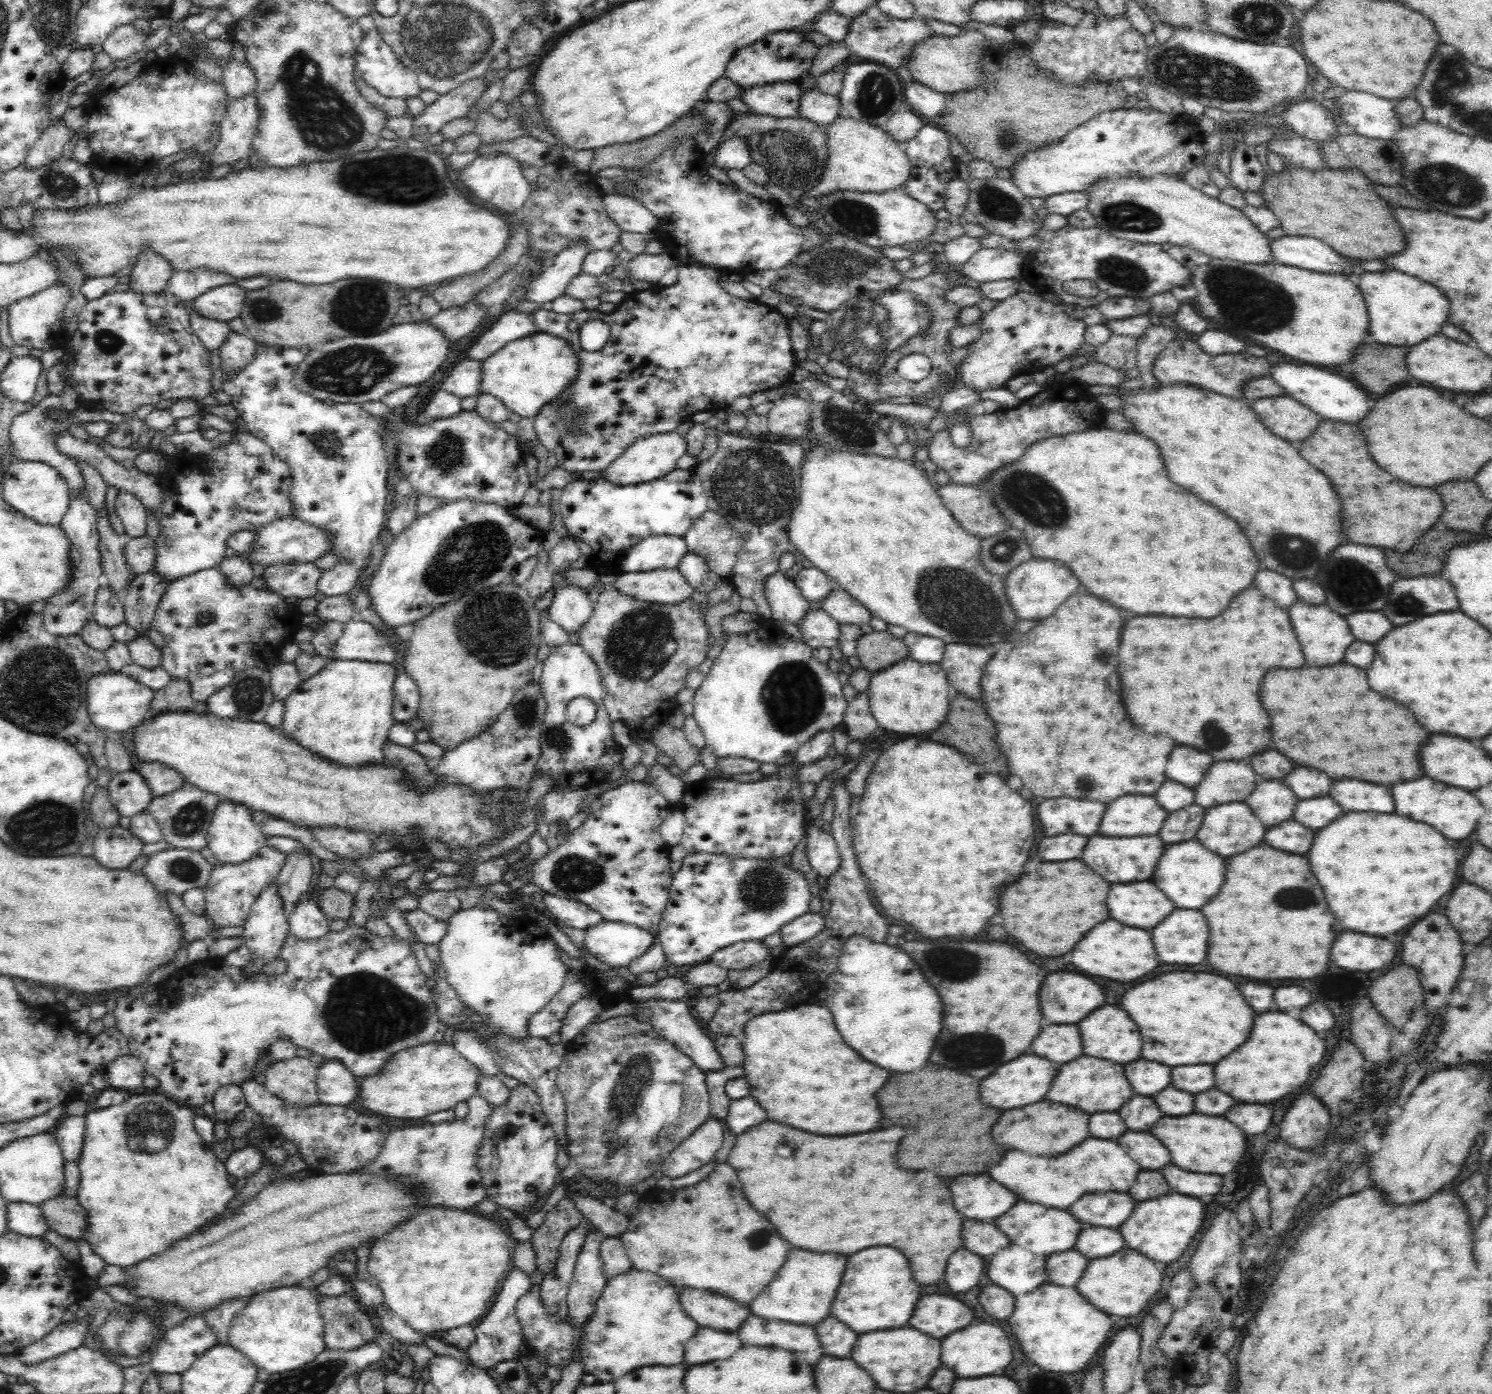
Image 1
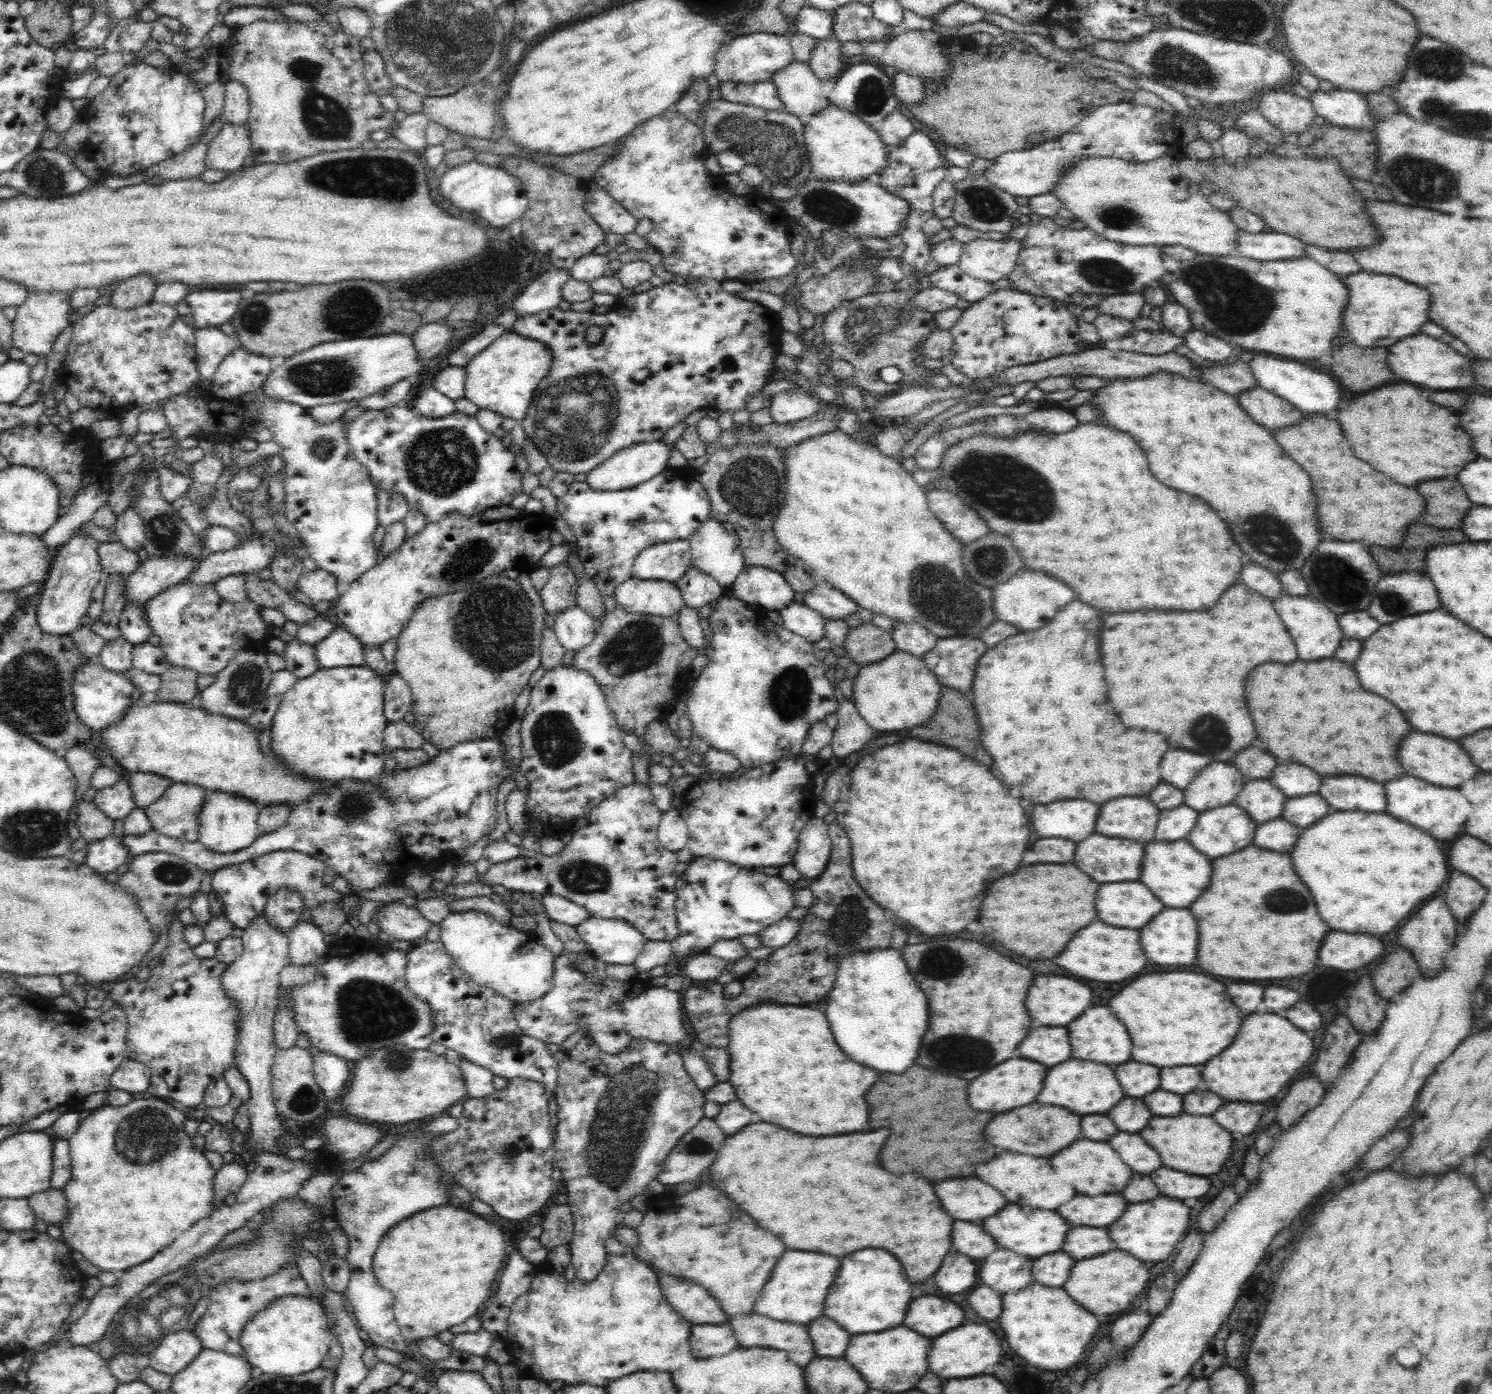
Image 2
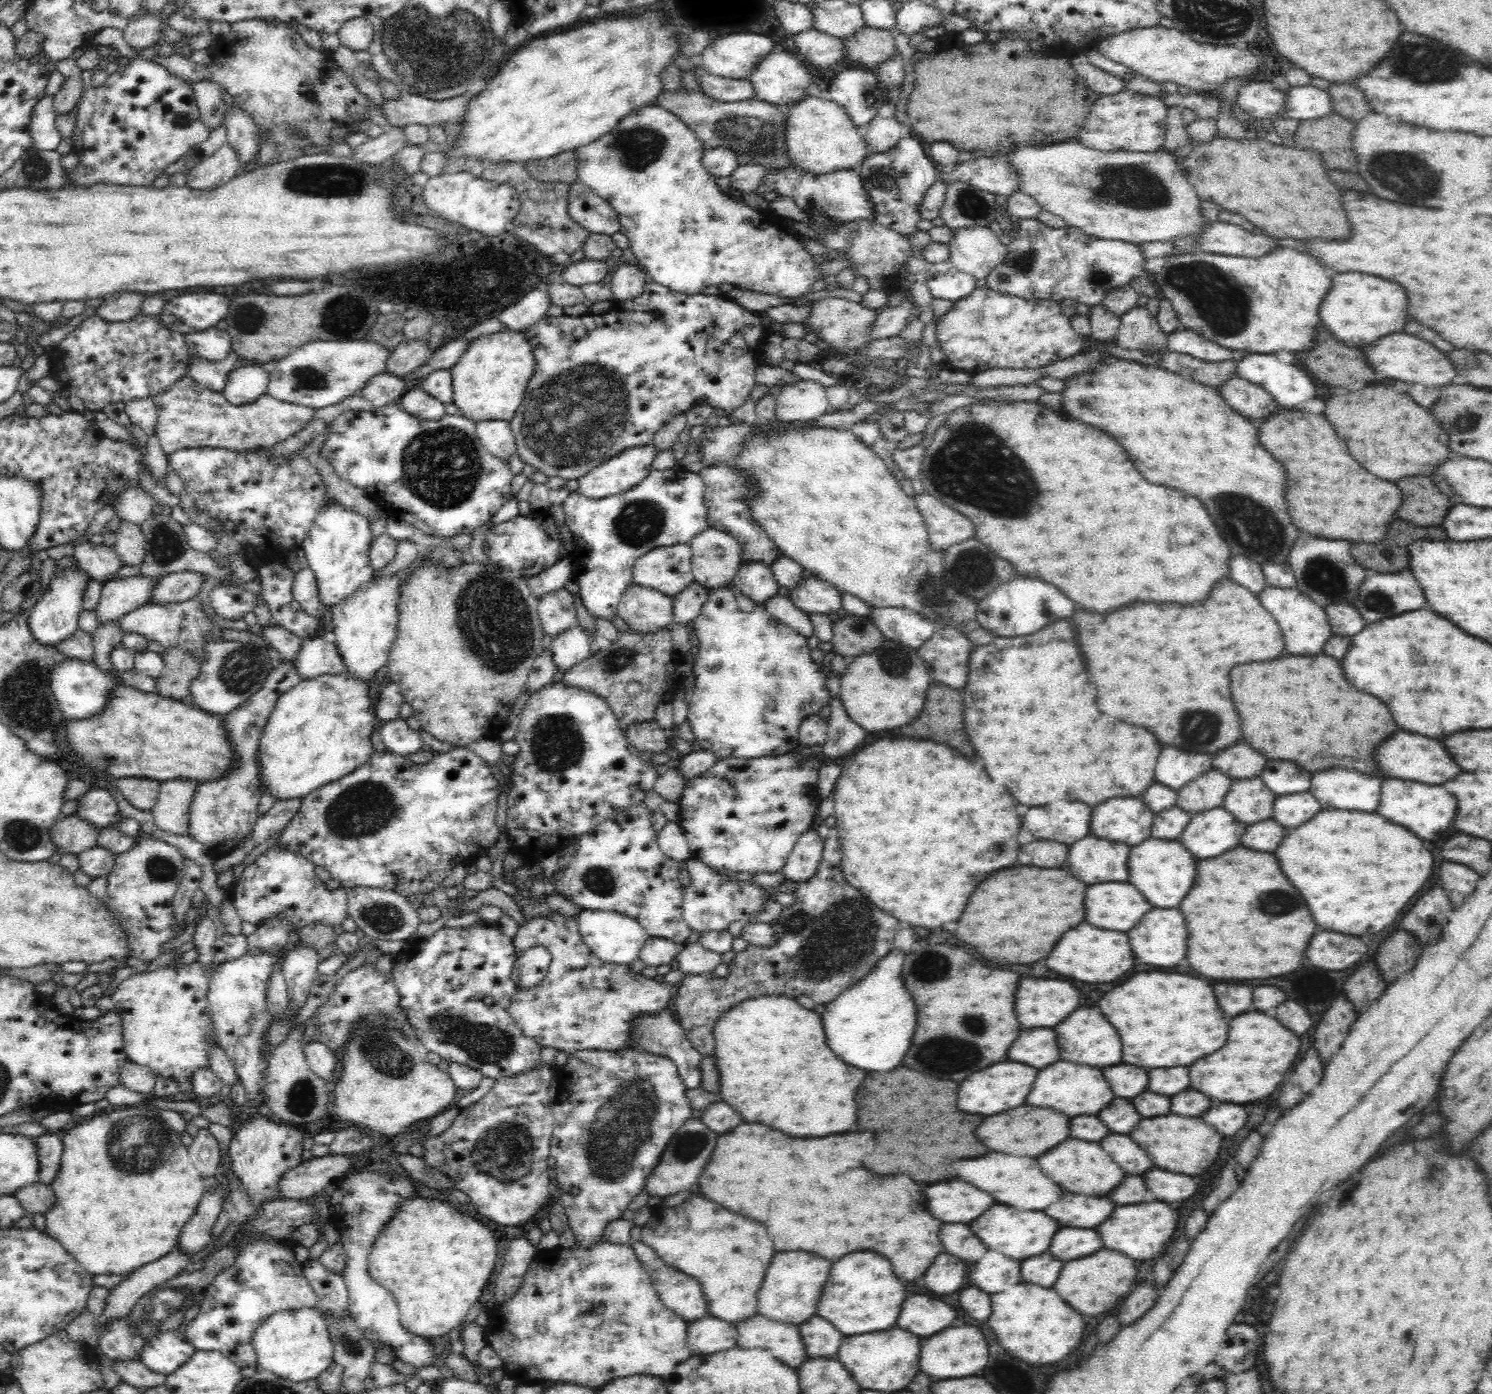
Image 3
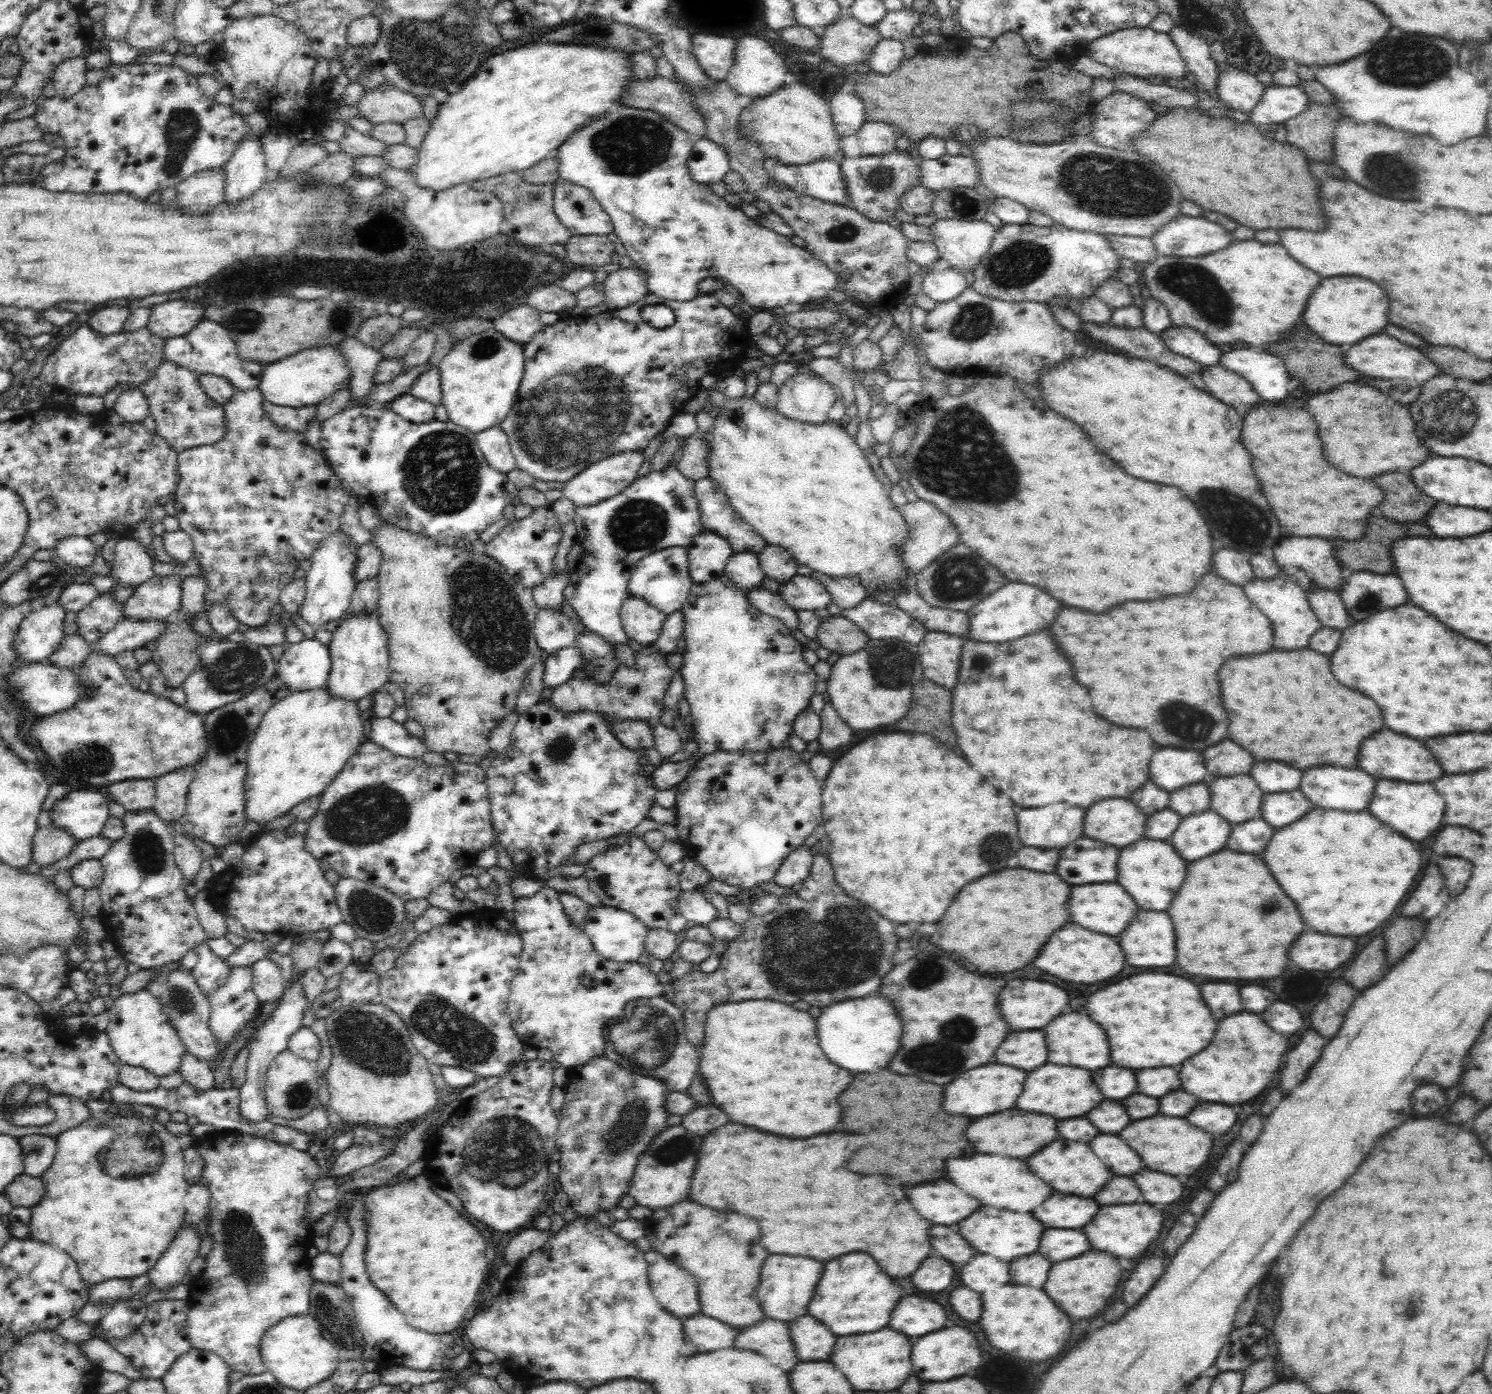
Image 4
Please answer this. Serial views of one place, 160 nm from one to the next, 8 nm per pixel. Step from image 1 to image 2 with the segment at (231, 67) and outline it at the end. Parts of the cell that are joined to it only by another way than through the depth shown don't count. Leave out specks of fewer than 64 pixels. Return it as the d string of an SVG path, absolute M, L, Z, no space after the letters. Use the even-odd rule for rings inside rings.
M228 81L225 85L226 92L222 108L222 118L225 124L247 126L250 103L244 85L240 85L238 81Z

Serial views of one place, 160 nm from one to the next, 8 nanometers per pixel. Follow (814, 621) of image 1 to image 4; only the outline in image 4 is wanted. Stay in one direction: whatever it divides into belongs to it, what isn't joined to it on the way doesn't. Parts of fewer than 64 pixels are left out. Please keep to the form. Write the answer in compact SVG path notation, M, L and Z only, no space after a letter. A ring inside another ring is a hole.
M762 585L745 592L750 604L760 612L777 618L789 629L797 628L799 622L798 617L796 617L796 610L786 604L786 601L778 592L771 593L769 590L764 589Z

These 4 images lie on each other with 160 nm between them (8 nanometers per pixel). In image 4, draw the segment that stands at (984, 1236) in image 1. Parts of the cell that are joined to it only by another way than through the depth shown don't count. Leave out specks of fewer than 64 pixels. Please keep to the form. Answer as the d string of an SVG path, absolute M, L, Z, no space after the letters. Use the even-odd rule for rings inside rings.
M956 1224L954 1226L932 1226L930 1244L940 1256L950 1260L954 1266L966 1264L974 1254L968 1242L964 1242L964 1238L960 1238L960 1234L956 1232Z

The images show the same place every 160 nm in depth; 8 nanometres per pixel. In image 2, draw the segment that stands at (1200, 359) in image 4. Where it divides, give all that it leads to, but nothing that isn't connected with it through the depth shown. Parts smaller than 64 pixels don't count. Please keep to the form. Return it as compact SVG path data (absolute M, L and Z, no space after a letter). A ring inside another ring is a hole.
M1192 329L1183 334L1179 342L1188 347L1196 356L1212 362L1227 360L1236 352L1234 346L1201 330Z

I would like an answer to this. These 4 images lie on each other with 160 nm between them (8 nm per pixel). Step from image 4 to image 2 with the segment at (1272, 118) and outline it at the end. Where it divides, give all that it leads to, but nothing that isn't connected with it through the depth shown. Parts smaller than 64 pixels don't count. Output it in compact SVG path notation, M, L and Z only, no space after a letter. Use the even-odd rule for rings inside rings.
M1318 88L1310 91L1310 96L1306 99L1312 103L1314 116L1321 116L1332 125L1350 128L1364 128L1369 131L1372 131L1372 128L1374 128L1376 118L1368 113L1368 105L1366 105L1366 101L1364 101L1364 97L1362 97L1361 93L1340 88L1333 88L1330 91L1322 91Z

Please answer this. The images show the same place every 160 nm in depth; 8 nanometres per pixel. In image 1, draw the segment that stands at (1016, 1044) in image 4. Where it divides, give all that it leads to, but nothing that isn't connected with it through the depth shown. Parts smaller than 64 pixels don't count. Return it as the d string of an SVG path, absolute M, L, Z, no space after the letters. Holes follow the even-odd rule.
M1046 1026L1032 1040L1030 1050L1050 1062L1070 1062L1082 1056L1082 1042L1078 1026Z

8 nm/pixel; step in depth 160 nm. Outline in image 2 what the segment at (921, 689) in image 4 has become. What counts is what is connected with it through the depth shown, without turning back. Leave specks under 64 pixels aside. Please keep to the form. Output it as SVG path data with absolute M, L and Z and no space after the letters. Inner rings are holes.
M942 687L932 718L929 718L928 722L924 722L924 724L919 724L918 726L904 730L904 736L908 736L908 732L912 732L910 734L912 738L926 740L926 742L936 742L940 746L956 748L956 750L960 750L960 754L966 754L968 758L978 760L984 766L992 766L992 758L986 754L984 746L980 744L980 730L978 730L978 726L974 722L974 708L971 703L971 698L969 694L965 694L958 689Z

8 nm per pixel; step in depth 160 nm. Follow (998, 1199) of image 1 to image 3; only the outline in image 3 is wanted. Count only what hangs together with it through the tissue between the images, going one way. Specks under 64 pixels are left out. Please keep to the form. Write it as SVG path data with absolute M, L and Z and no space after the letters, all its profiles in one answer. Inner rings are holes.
M960 1180L930 1186L924 1190L924 1200L934 1218L950 1224L968 1224L994 1204L992 1196Z

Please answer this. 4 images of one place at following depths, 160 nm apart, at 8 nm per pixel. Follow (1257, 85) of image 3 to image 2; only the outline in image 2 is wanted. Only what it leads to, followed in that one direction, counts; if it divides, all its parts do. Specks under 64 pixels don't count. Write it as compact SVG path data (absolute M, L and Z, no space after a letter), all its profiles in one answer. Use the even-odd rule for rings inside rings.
M1265 90L1258 97L1256 110L1284 135L1300 135L1312 125L1312 103L1291 90Z

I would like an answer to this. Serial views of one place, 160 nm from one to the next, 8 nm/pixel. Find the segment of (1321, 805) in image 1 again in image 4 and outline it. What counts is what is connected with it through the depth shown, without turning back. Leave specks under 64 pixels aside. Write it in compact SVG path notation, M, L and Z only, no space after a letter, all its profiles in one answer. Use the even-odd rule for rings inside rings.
M1298 789L1282 793L1264 793L1259 816L1270 826L1282 828L1304 816L1313 807Z

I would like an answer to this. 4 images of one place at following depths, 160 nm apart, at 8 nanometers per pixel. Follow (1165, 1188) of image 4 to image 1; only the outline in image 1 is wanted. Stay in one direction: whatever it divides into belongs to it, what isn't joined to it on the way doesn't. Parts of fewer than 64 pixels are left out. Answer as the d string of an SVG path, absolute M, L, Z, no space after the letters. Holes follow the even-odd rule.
M1172 1164L1164 1166L1160 1170L1164 1174L1164 1178L1168 1180L1170 1188L1174 1192L1180 1192L1180 1194L1186 1194L1186 1196L1194 1196L1194 1198L1200 1198L1204 1194L1218 1194L1220 1192L1220 1186L1222 1186L1222 1178L1220 1176L1214 1176L1214 1174L1192 1174L1192 1172L1186 1172L1186 1170L1180 1170Z

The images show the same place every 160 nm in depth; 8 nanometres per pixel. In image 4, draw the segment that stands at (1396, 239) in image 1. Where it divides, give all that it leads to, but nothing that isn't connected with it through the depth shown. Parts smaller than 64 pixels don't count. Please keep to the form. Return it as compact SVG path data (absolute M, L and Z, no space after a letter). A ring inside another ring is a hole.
M1195 106L1167 108L1150 122L1149 127L1140 130L1132 148L1138 154L1156 162L1170 180L1180 188L1186 200L1196 202L1202 210L1220 212L1234 220L1239 226L1266 230L1266 228L1304 228L1322 230L1324 216L1318 204L1318 184L1310 176L1306 160L1298 147L1264 137L1264 129L1249 121L1237 121L1226 116L1210 116Z

